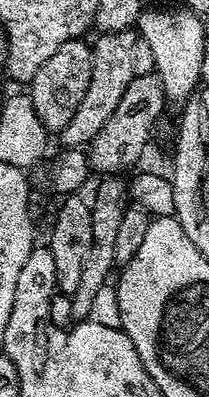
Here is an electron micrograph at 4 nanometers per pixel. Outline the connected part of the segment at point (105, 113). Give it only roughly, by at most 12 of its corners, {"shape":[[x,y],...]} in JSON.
{"shape":[[99,33],[84,98],[59,132],[66,148],[91,143],[135,78],[137,33]]}

